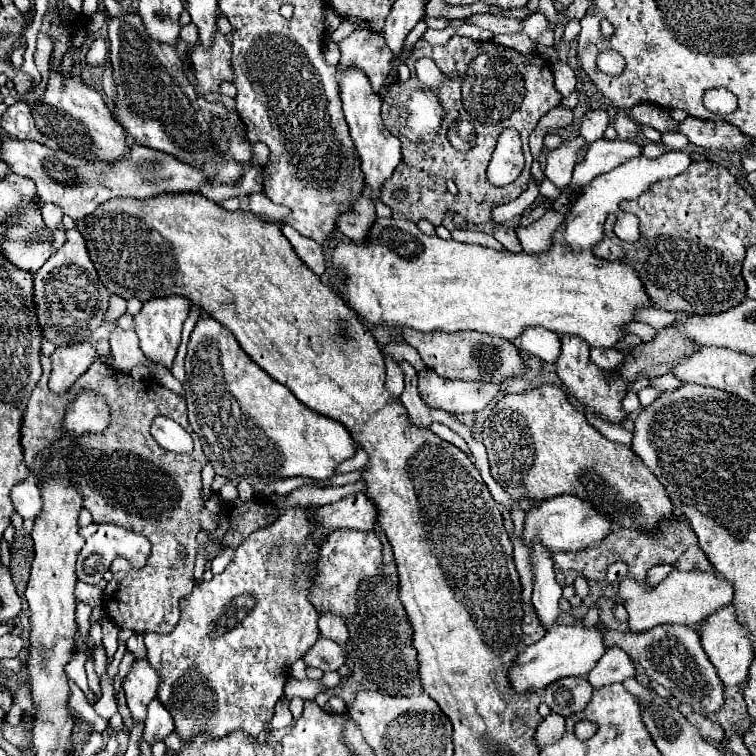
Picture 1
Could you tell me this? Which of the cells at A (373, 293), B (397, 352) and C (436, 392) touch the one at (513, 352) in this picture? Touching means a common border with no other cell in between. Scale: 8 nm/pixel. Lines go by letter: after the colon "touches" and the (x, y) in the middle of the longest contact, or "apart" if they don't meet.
A: touches (457, 331)
B: touches (417, 352)
C: touches (461, 379)

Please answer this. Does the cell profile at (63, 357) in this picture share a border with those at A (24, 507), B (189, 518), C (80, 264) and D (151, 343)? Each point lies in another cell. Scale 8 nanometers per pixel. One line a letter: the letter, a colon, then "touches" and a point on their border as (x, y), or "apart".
A: apart
B: touches (72, 384)
C: touches (74, 342)
D: apart

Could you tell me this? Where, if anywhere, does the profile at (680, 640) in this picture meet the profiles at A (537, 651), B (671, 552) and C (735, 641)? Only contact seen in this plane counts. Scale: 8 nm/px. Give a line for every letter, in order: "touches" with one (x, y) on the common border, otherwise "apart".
A: touches (603, 638)
B: apart
C: touches (709, 659)

